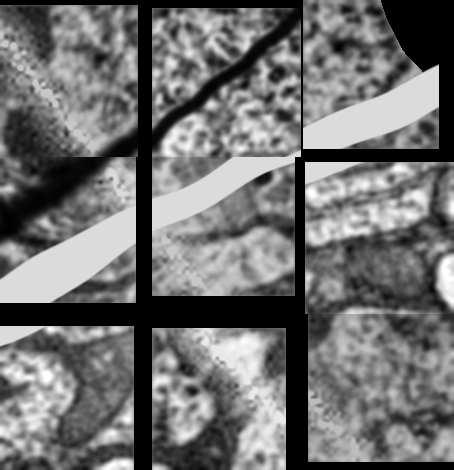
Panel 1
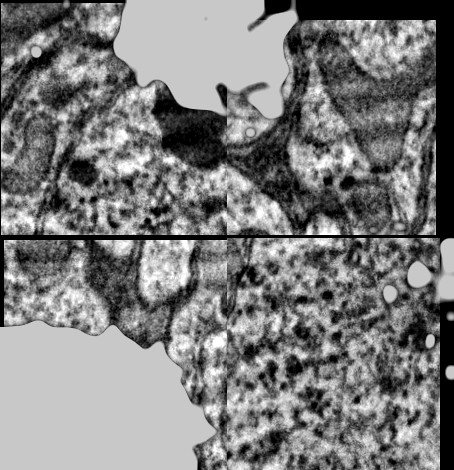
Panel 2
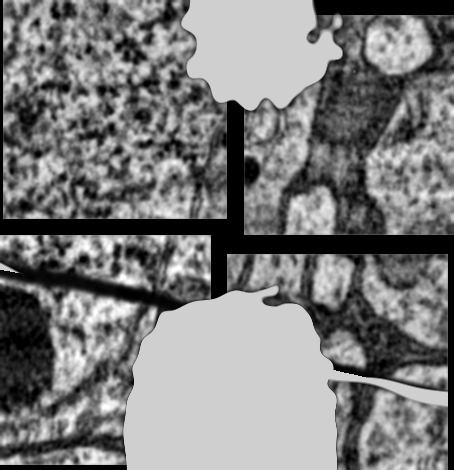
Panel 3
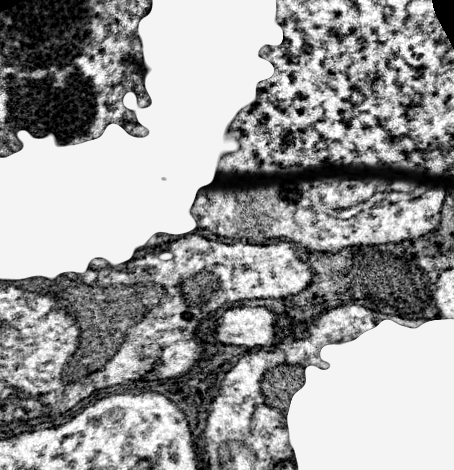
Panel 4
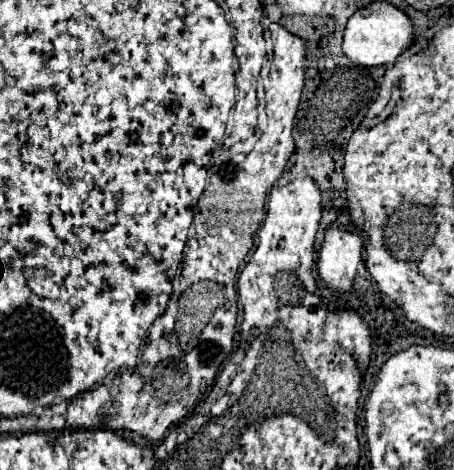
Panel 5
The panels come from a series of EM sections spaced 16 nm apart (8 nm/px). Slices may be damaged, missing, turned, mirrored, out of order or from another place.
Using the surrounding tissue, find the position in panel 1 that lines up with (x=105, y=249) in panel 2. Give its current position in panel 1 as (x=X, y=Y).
(x=262, y=360)

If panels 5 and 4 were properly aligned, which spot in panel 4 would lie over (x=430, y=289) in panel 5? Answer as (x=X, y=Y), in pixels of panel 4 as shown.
(x=243, y=420)

